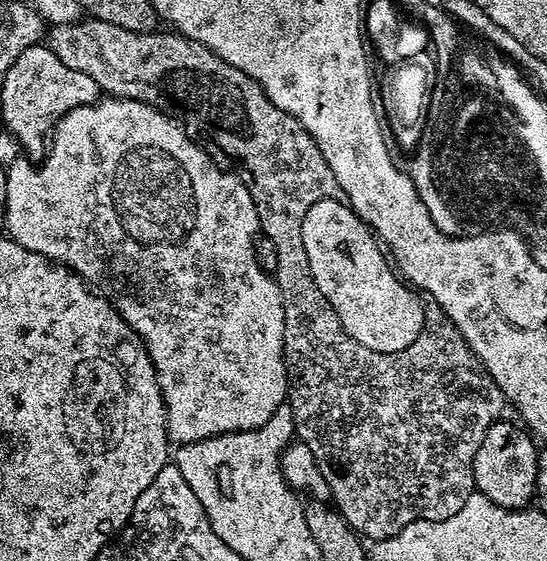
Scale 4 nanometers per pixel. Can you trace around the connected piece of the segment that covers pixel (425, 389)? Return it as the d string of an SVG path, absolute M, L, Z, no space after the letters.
M84 17L78 23L55 24L47 32L46 45L54 53L54 57L58 57L58 61L62 61L62 65L70 65L70 69L78 69L78 73L86 73L86 77L91 77L100 86L100 90L105 96L145 103L158 109L164 115L178 120L184 132L219 167L232 172L246 185L246 189L254 201L254 209L260 218L260 230L263 238L272 242L276 248L274 278L284 306L284 368L288 370L286 405L292 410L294 435L299 442L306 445L306 449L310 449L310 453L314 453L318 473L322 473L328 486L331 502L334 504L335 510L340 512L340 516L349 523L357 535L368 541L392 538L411 522L418 522L423 519L434 522L453 517L454 513L466 504L466 499L470 497L472 492L476 491L474 453L478 453L478 445L482 445L482 437L486 437L486 429L490 429L490 425L494 425L503 416L500 414L503 413L504 407L506 411L506 400L502 389L498 389L498 385L492 380L490 373L486 373L486 369L480 364L478 357L462 337L462 333L458 333L455 325L445 317L438 301L433 299L427 300L424 329L420 336L400 352L375 352L373 349L366 348L365 345L360 345L358 341L350 337L350 334L339 323L339 319L332 311L330 304L327 303L326 297L320 295L319 289L315 287L314 277L311 276L310 265L307 263L306 248L302 243L302 229L296 231L296 223L292 223L292 215L288 215L288 211L307 211L315 202L341 194L334 173L330 173L330 165L326 165L326 157L322 157L322 149L318 149L314 137L310 133L306 133L306 129L302 129L300 122L290 113L278 109L278 105L274 105L274 101L270 101L270 97L266 97L266 93L258 83L250 77L246 77L246 73L242 73L242 69L234 69L234 65L222 61L222 57L218 57L210 49L206 49L206 45L202 45L198 41L190 41L185 35L179 33L163 35L162 31L157 29L134 33L130 29L118 29L118 25L110 25L101 19Z

